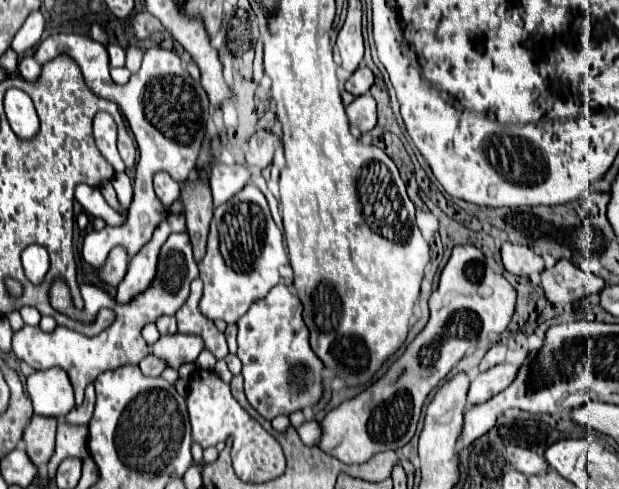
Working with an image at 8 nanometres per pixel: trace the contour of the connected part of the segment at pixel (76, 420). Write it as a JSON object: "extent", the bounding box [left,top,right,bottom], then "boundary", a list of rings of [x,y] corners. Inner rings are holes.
{"extent":[65,385,95,425],"boundary":[[[89,385],[85,389],[83,405],[71,409],[65,415],[65,423],[69,423],[69,425],[89,425],[89,421],[93,417],[93,407],[95,407],[95,395],[93,395],[93,385]]]}

